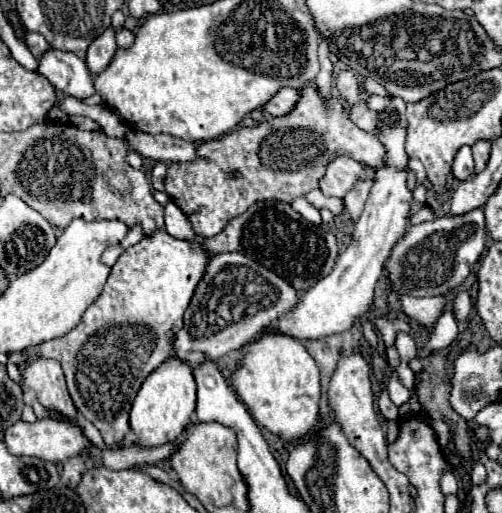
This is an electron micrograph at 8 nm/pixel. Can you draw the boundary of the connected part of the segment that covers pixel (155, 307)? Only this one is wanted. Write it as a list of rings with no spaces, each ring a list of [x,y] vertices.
[[[157,229],[155,233],[143,237],[137,245],[125,249],[125,253],[119,255],[103,287],[103,293],[87,307],[81,323],[73,331],[69,331],[65,337],[43,341],[39,345],[39,355],[61,361],[75,407],[101,431],[107,447],[119,445],[123,437],[131,431],[129,411],[141,383],[155,367],[171,357],[173,337],[183,325],[183,313],[189,307],[189,301],[201,277],[205,275],[205,265],[209,263],[209,257],[211,255],[203,249],[201,243],[181,241],[177,237],[169,237],[169,233],[165,233],[163,229]]]

